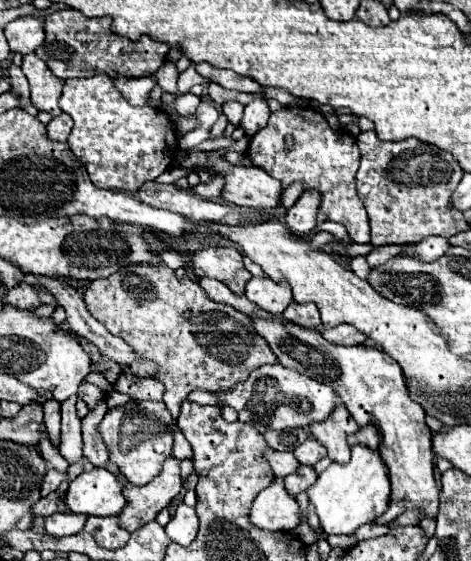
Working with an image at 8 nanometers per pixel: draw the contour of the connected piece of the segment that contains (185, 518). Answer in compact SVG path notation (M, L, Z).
M180 503L176 507L174 517L166 525L166 533L174 543L190 545L196 539L196 533L198 533L198 515L196 515L194 507Z

